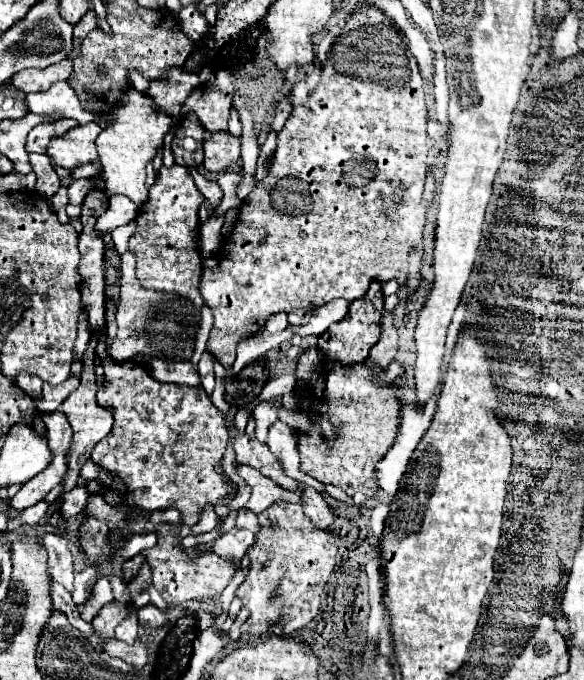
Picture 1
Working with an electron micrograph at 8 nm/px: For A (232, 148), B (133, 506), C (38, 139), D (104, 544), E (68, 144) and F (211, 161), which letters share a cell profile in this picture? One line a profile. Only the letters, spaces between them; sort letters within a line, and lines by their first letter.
A F
B D
C
E

